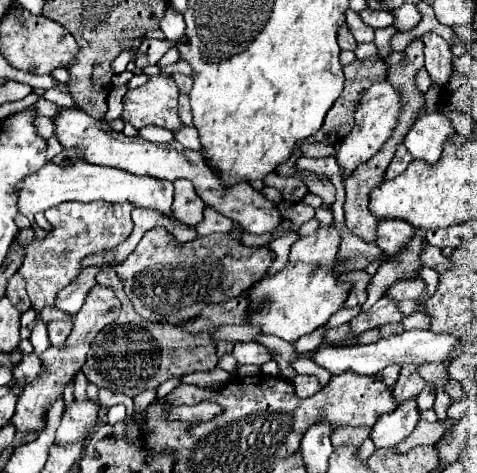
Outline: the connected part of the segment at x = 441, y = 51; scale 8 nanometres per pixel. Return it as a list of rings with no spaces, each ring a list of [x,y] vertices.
[[[430,32],[422,38],[424,42],[424,56],[426,56],[426,70],[430,74],[432,84],[444,88],[452,78],[452,52],[450,44],[440,38],[438,34]]]

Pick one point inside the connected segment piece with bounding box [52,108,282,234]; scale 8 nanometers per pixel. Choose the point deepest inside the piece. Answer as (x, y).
(74, 129)

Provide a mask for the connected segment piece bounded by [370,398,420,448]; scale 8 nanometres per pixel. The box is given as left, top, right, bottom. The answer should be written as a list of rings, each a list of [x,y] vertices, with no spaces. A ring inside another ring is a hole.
[[[416,398],[406,400],[394,412],[384,414],[372,428],[372,438],[378,448],[392,448],[402,442],[420,420],[420,410]]]

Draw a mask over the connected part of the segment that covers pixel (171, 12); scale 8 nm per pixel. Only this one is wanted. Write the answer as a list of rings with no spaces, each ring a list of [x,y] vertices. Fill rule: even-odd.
[[[170,6],[168,12],[164,14],[164,20],[162,20],[162,24],[160,24],[160,30],[166,34],[168,40],[176,42],[176,40],[182,38],[184,28],[186,28],[186,24],[184,24],[182,14],[180,14],[178,10],[174,10],[174,6]]]

